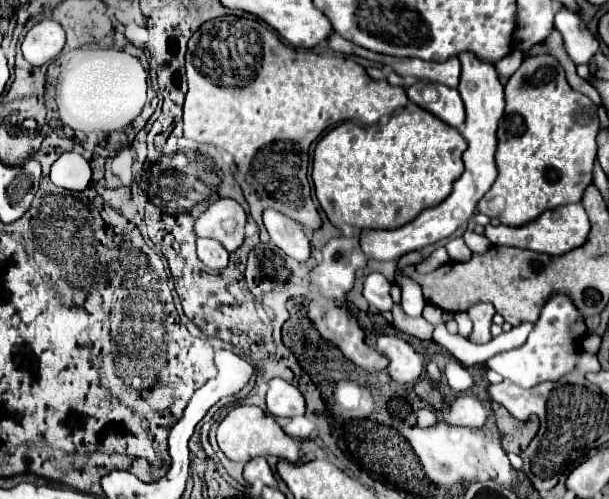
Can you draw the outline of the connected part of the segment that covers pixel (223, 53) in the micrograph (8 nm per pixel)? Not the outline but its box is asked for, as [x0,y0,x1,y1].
[184,16,408,228]

